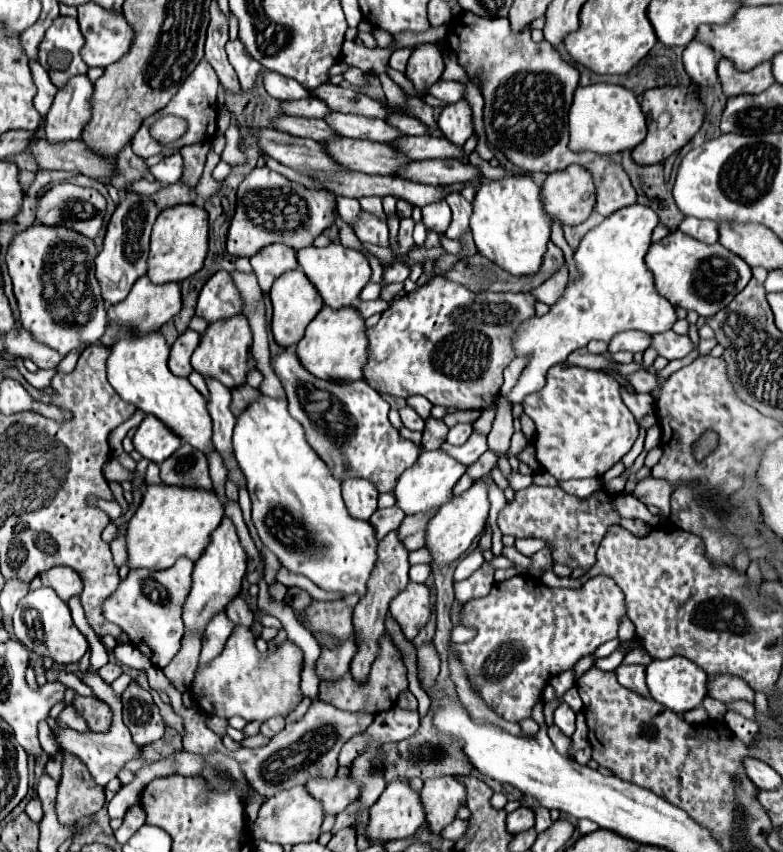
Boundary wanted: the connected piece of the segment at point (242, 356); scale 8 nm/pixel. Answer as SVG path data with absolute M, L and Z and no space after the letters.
M236 314L232 318L218 320L206 328L200 338L200 344L192 356L192 368L198 370L204 378L218 378L224 386L234 388L246 382L246 374L250 370L250 346L252 346L252 330L244 314Z

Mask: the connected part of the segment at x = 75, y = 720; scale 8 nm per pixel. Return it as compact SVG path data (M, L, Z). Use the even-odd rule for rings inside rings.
M66 704L66 708L58 714L56 722L58 722L60 726L68 726L68 728L74 728L74 730L78 730L78 732L86 732L86 730L88 730L84 718L74 710L72 704Z

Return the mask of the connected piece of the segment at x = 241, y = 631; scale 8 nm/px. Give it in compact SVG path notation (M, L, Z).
M234 626L230 638L226 640L226 646L222 650L222 654L214 660L210 660L206 666L200 668L200 674L194 676L192 682L192 694L196 696L196 706L206 712L206 714L216 714L220 718L232 718L232 716L240 716L248 722L254 720L268 720L272 716L278 714L288 714L302 698L302 690L300 690L300 672L302 672L302 664L304 664L304 652L290 640L286 640L284 648L282 648L282 660L278 660L276 654L260 654L256 644L254 644L254 634L250 628L246 626Z

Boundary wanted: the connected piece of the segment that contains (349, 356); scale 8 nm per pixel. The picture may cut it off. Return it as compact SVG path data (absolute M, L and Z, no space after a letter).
M324 306L308 324L306 336L296 344L296 354L302 366L320 380L354 382L362 378L362 370L368 360L368 338L364 332L364 318L356 308L348 306L342 310L330 310L328 306Z

